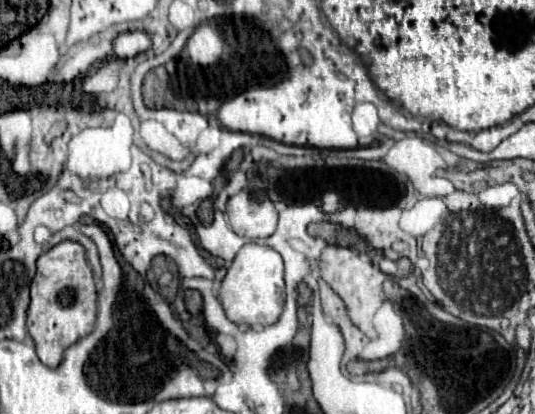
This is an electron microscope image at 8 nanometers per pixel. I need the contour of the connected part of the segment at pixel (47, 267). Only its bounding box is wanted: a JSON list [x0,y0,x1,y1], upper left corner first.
[27,241,97,367]

